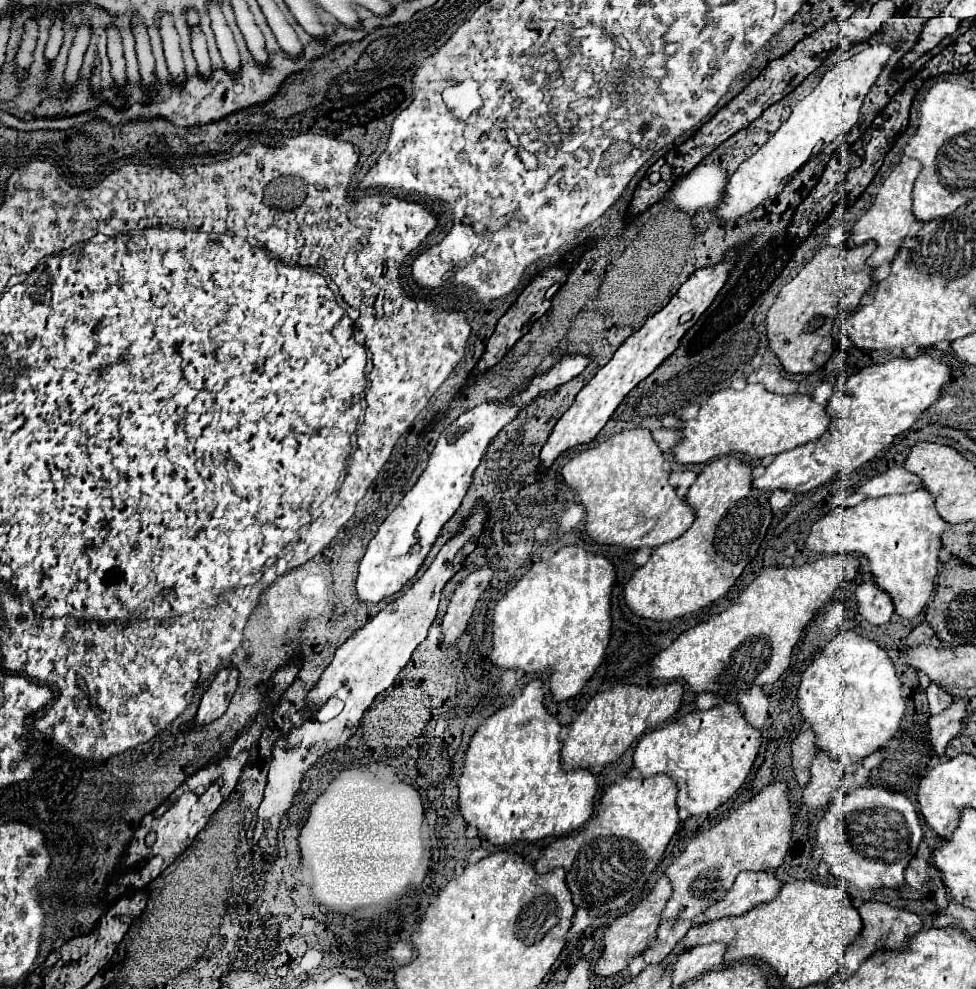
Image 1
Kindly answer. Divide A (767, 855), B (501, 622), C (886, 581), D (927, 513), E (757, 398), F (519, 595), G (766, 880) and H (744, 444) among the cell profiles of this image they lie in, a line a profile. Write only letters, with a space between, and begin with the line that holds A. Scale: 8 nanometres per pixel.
A
B F
C D
E H
G

